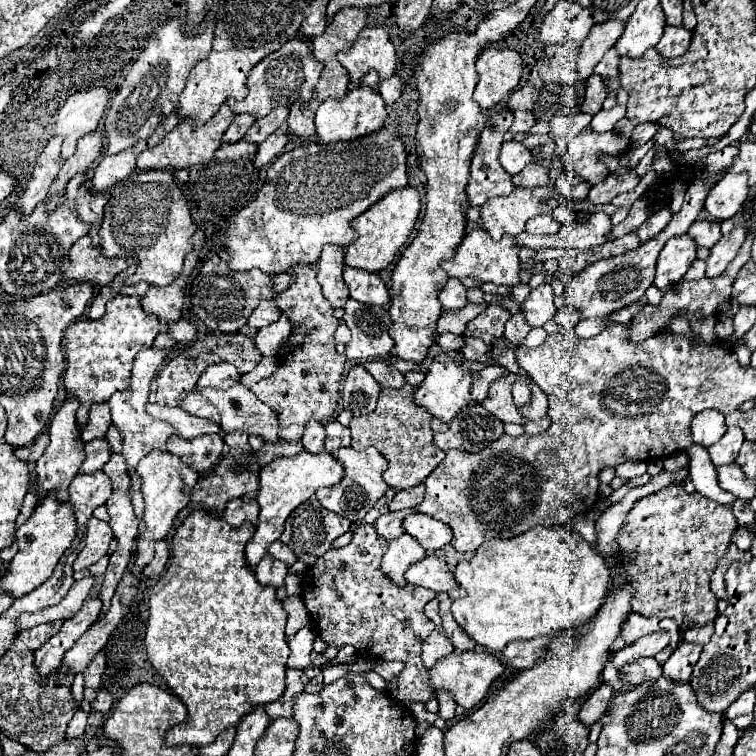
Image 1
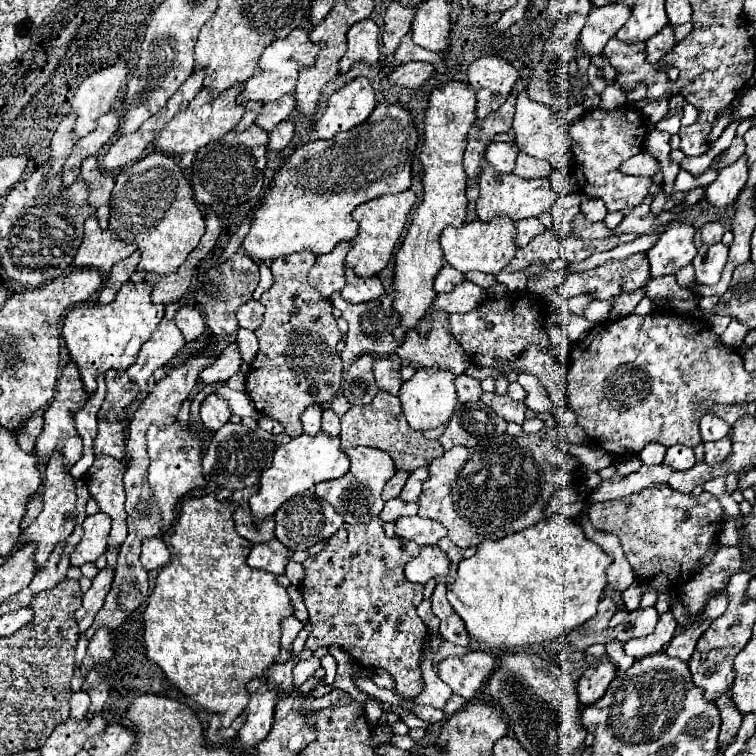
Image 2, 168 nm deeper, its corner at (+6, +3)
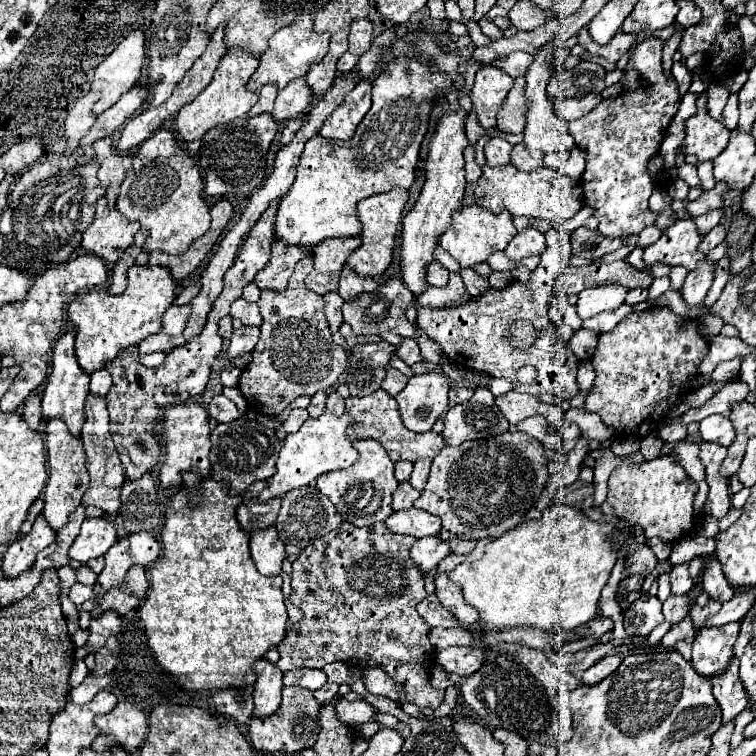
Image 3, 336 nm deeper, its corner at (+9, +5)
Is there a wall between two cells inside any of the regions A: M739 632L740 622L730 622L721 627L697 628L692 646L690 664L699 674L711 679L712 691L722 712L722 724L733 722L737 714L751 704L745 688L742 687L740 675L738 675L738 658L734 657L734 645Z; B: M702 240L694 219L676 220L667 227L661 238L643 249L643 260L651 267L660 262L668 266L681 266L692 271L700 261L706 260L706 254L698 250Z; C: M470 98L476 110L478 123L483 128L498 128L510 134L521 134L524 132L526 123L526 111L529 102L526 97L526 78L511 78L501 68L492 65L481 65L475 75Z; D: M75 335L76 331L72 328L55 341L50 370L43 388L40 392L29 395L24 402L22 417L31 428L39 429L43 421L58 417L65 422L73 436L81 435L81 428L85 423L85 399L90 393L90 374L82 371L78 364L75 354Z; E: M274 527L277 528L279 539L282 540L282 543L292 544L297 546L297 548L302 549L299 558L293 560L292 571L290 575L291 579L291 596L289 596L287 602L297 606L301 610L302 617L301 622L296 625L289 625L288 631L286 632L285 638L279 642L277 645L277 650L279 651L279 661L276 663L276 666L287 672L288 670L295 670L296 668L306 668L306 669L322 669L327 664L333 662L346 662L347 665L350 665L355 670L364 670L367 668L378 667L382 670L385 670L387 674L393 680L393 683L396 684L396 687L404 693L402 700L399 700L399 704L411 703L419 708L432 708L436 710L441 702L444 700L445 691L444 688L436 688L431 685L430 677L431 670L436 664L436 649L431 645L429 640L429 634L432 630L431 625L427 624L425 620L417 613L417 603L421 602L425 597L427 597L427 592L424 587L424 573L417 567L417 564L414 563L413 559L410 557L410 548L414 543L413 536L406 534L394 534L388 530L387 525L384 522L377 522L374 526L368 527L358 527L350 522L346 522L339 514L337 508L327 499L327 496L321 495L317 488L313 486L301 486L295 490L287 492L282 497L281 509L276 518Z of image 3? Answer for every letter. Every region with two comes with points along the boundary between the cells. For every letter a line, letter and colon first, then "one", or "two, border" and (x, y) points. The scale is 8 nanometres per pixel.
A: two, border (734, 657), (721, 673), (711, 679)
B: one
C: two, border (514, 79), (497, 113), (496, 126)
D: two, border (40, 391), (41, 418), (43, 420)
E: two, border (344, 521), (323, 535), (302, 549)

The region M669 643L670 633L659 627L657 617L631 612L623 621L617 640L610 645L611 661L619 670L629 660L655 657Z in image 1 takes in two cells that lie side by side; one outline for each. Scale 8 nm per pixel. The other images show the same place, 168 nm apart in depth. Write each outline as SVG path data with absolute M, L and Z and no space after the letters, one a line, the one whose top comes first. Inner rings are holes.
M631 612L626 621L623 621L617 640L610 645L610 652L613 654L621 651L627 645L640 640L645 635L654 634L659 629L661 627L659 627L659 619L657 617L646 617L640 615L640 613Z
M659 629L654 634L645 635L621 651L611 654L611 661L619 670L629 660L636 660L640 657L655 657L658 652L669 646L669 643L670 633L667 633L665 629Z

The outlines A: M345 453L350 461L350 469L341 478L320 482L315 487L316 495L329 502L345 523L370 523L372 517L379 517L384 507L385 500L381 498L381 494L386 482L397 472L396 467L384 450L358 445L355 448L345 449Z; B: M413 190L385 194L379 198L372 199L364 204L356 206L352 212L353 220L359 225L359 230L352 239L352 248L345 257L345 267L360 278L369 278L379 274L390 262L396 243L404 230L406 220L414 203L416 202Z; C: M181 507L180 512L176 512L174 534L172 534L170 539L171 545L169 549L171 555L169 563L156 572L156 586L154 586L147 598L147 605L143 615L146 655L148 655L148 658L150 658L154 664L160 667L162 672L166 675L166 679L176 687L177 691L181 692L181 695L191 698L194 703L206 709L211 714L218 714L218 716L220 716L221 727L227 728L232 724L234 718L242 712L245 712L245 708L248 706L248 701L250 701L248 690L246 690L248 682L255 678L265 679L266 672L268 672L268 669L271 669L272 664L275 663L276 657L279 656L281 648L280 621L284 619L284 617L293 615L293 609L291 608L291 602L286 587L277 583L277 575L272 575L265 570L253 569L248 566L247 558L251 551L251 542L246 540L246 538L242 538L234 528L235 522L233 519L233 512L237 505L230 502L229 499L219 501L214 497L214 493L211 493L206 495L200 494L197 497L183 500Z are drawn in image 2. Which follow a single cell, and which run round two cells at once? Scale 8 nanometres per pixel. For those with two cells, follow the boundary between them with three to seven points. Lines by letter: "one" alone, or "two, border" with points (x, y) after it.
A: one
B: one
C: one

